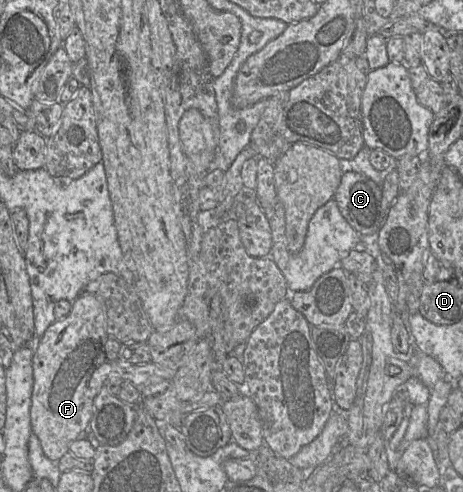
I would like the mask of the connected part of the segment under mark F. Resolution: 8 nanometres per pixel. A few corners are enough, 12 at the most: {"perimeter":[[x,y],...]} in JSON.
{"perimeter":[[82,292],[35,343],[31,429],[58,462],[110,374],[171,381],[108,359],[103,299]]}

